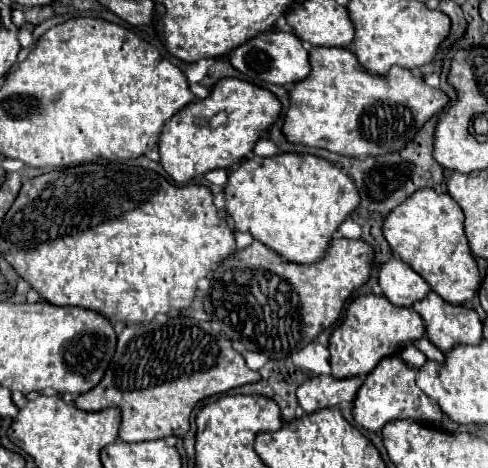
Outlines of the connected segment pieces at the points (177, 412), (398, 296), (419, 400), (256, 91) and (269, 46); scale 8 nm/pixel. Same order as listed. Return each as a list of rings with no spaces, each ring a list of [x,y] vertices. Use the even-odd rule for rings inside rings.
[[[176,312],[168,316],[158,316],[156,320],[144,324],[128,324],[118,334],[116,354],[102,382],[96,388],[92,388],[92,392],[80,394],[76,398],[76,406],[88,412],[118,406],[122,410],[120,440],[144,442],[168,436],[184,436],[190,430],[190,414],[200,400],[258,380],[260,374],[246,366],[242,354],[232,348],[232,342],[224,334],[216,334],[210,322],[200,322],[190,312]]]
[[[398,258],[382,264],[378,272],[378,282],[384,296],[392,304],[406,308],[410,308],[414,302],[424,300],[432,290],[420,274],[416,274],[408,264],[404,264]]]
[[[400,356],[384,358],[364,380],[362,388],[354,400],[354,420],[370,432],[382,432],[382,428],[392,420],[414,420],[428,426],[440,426],[442,412],[438,406],[416,386],[418,368],[408,366]]]
[[[222,78],[210,90],[208,98],[188,104],[166,122],[158,144],[162,156],[160,162],[164,170],[176,180],[176,184],[186,184],[192,178],[204,176],[216,168],[228,170],[252,154],[256,142],[278,120],[280,112],[282,104],[270,90],[238,78]],[[220,110],[226,110],[230,114],[228,122],[226,126],[212,130],[208,122]]]
[[[270,30],[264,34],[258,34],[254,40],[248,40],[240,48],[230,52],[230,62],[232,66],[242,72],[244,76],[252,80],[262,80],[270,84],[280,84],[280,86],[294,86],[296,82],[302,82],[308,78],[312,66],[310,66],[310,54],[304,48],[302,40],[284,30]]]

